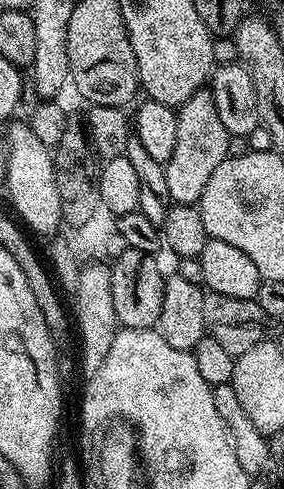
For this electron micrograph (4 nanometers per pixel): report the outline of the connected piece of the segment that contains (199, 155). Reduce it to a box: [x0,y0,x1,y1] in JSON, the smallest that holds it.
[164,87,230,206]

